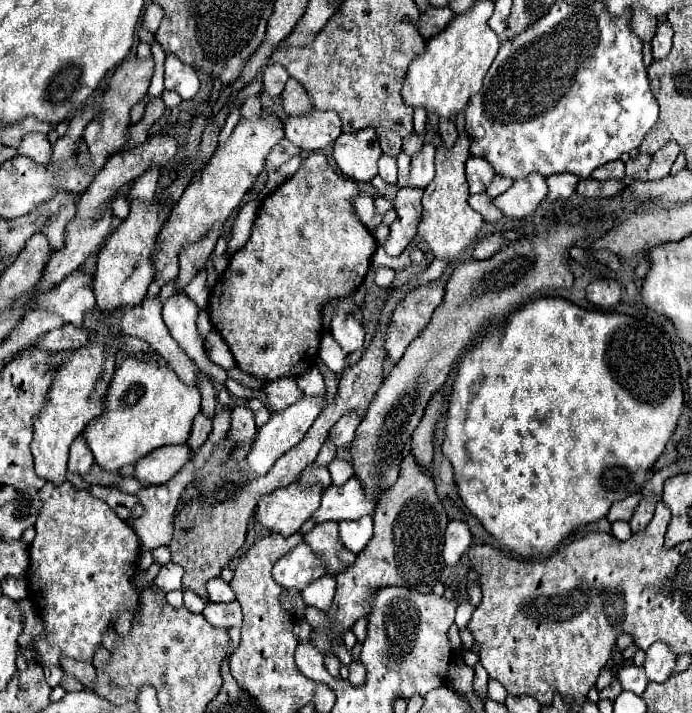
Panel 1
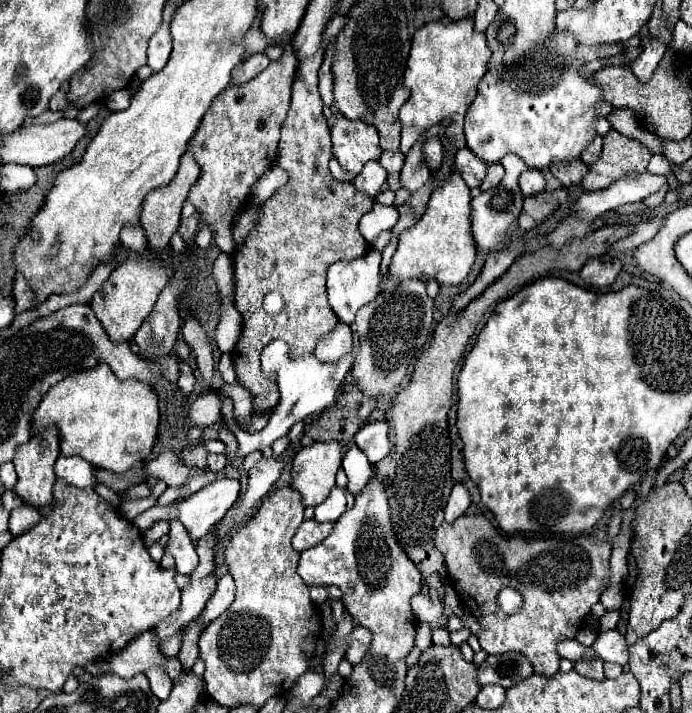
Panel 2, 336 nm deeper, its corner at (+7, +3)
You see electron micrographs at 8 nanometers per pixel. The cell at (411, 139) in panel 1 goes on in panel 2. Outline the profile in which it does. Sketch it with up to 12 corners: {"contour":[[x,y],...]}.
{"contour":[[382,152],[380,164],[388,174],[402,170],[402,152]]}

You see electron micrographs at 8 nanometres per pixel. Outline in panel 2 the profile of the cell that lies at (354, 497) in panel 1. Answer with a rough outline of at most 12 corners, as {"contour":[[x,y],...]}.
{"contour":[[376,420],[354,436],[370,464],[390,454],[388,422]]}

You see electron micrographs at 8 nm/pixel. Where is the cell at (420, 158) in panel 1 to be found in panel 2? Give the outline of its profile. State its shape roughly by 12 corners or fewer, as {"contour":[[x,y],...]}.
{"contour":[[440,138],[424,144],[424,158],[432,172],[444,162]]}

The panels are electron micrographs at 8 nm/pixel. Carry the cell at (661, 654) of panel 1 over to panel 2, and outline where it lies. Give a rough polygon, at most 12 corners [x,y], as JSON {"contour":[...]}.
{"contour":[[618,630],[598,632],[592,648],[604,662],[624,666],[628,646]]}

